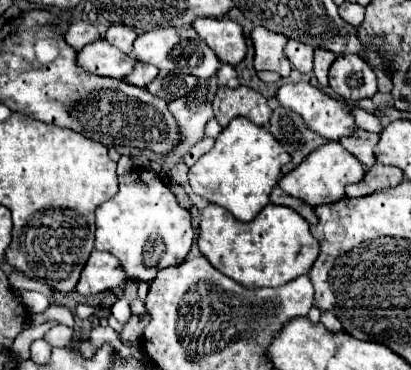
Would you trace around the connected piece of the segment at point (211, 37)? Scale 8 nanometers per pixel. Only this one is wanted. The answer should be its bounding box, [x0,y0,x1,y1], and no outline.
[192,17,246,65]

